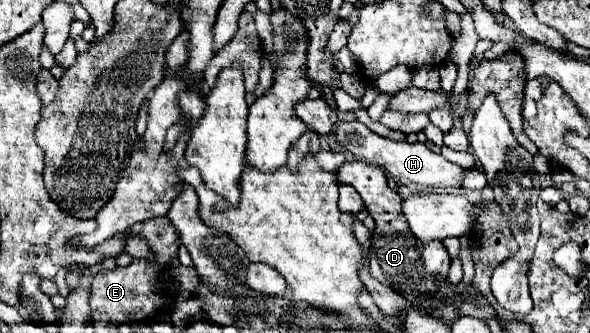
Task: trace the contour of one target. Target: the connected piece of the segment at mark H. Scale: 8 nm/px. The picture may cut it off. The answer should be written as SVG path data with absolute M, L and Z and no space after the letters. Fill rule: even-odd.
M357 120L355 122L337 122L337 140L355 158L367 160L367 162L387 170L399 184L413 188L413 190L419 190L419 192L431 192L437 188L461 188L461 182L467 174L465 168L451 164L441 154L431 152L421 142L409 144L409 142L395 142L395 140L377 136L365 124L361 124Z

